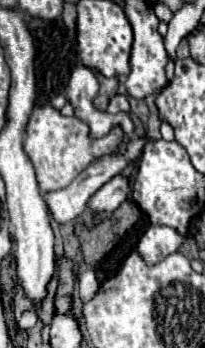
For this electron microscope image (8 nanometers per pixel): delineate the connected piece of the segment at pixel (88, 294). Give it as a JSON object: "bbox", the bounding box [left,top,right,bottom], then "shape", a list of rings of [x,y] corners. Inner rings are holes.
{"bbox":[78,270,98,302],"shape":[[[86,270],[84,274],[80,274],[78,278],[78,292],[80,292],[80,298],[82,302],[88,302],[96,292],[98,292],[98,280],[96,280],[96,272],[94,270]]]}

